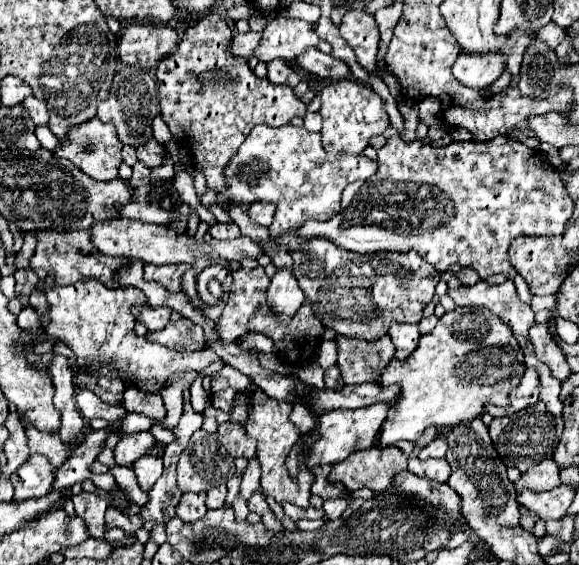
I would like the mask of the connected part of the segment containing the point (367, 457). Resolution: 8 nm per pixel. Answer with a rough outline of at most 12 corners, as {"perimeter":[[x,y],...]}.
{"perimeter":[[394,448],[350,454],[330,472],[348,490],[384,492],[406,470]]}

